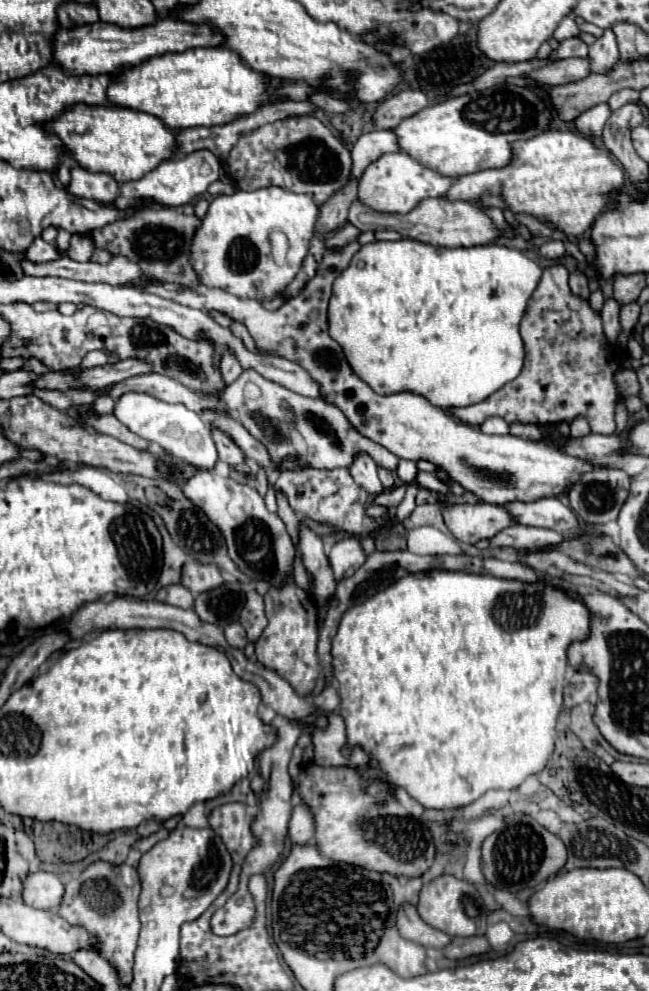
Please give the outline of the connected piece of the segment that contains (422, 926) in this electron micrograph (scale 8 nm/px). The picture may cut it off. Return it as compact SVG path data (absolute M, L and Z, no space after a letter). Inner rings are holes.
M401 903L399 911L397 911L397 929L399 933L409 939L409 941L415 941L423 947L435 947L435 949L443 949L451 937L431 925L427 925L419 915L417 915L417 909L415 905L411 903Z

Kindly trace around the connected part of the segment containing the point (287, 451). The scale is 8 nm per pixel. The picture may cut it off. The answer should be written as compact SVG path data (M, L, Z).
M253 369L243 371L235 383L218 393L218 397L227 403L229 411L233 411L237 419L241 419L243 427L269 449L275 461L281 461L285 455L293 455L299 457L305 467L337 469L349 467L355 453L365 451L373 457L375 463L389 471L397 471L397 455L385 451L385 447L379 443L365 439L359 431L353 431L353 425L345 419L339 407L333 407L333 403L325 403L323 399L297 395L273 381L263 379Z

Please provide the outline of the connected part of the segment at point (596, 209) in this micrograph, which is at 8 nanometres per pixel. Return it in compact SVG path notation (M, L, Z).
M545 131L545 135L535 135L533 139L525 139L521 143L513 143L513 163L509 167L499 167L499 169L485 169L479 173L463 175L459 177L449 191L443 195L445 199L465 199L467 203L473 203L475 207L499 207L499 209L515 209L515 213L527 213L543 223L553 223L557 231L565 235L579 237L587 233L595 217L603 211L605 203L623 189L625 177L623 169L613 163L613 159L597 149L593 145L591 137L573 133L573 131Z

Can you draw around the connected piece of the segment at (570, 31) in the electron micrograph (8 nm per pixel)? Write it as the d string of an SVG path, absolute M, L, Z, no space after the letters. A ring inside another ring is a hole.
M565 17L565 19L559 23L559 27L555 29L553 39L555 39L557 43L561 43L561 41L565 41L567 37L575 37L577 33L579 33L579 29L577 29L575 21L573 21L571 17Z

